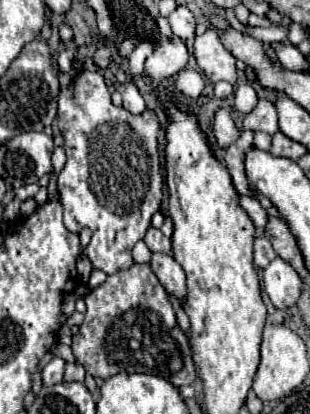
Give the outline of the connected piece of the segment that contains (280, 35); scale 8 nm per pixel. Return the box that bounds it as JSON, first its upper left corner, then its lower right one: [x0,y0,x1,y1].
[246,23,288,43]

